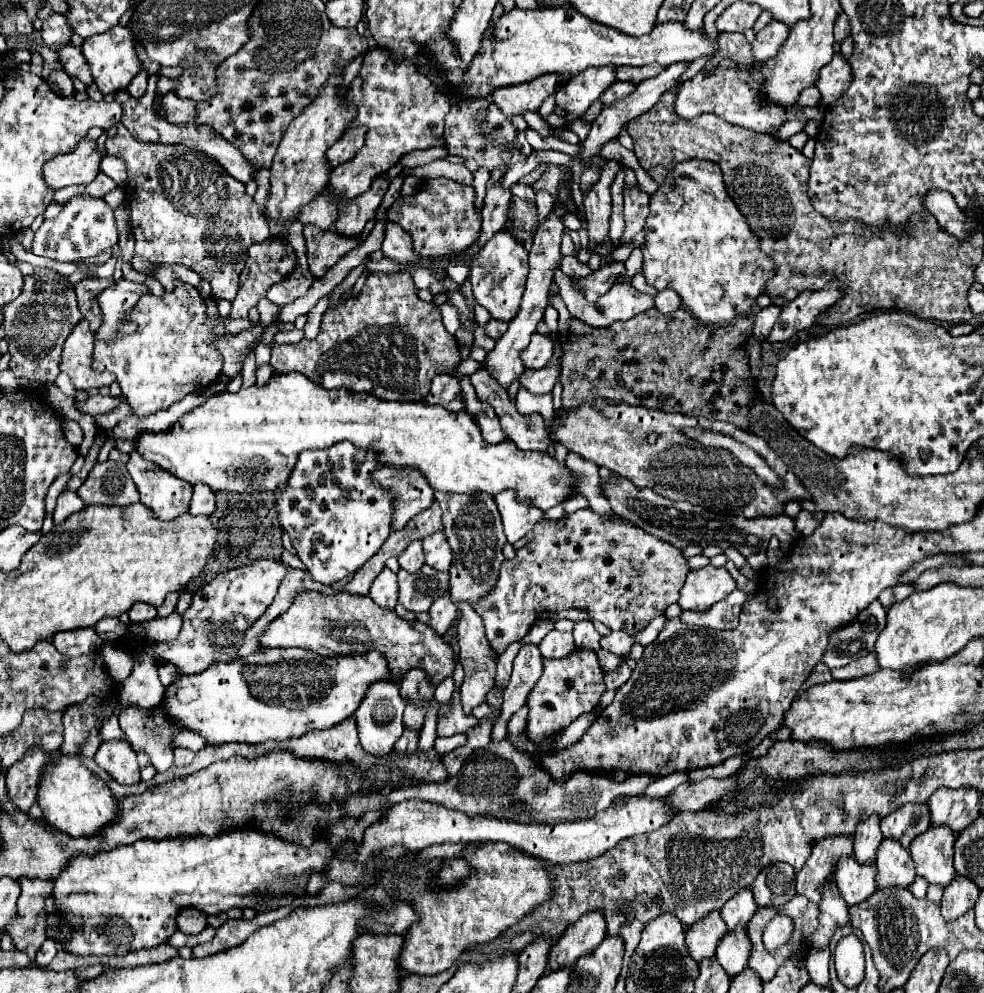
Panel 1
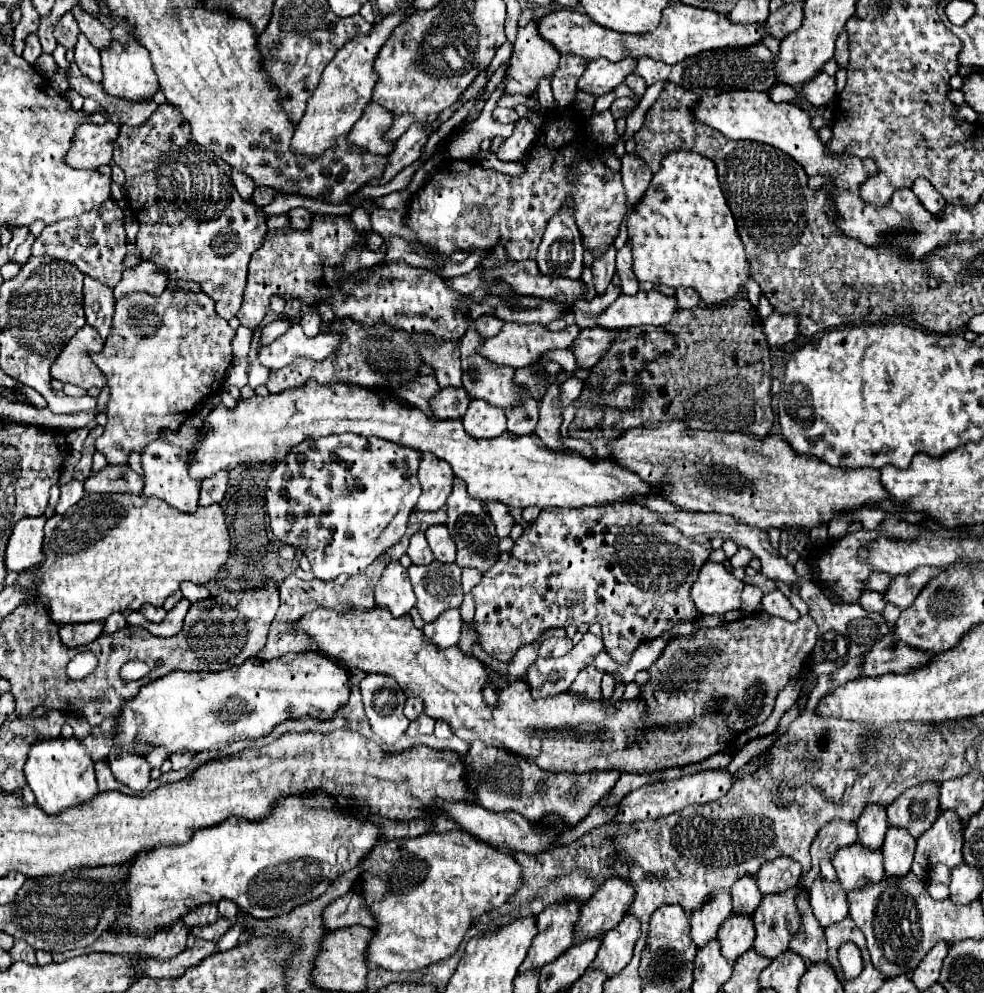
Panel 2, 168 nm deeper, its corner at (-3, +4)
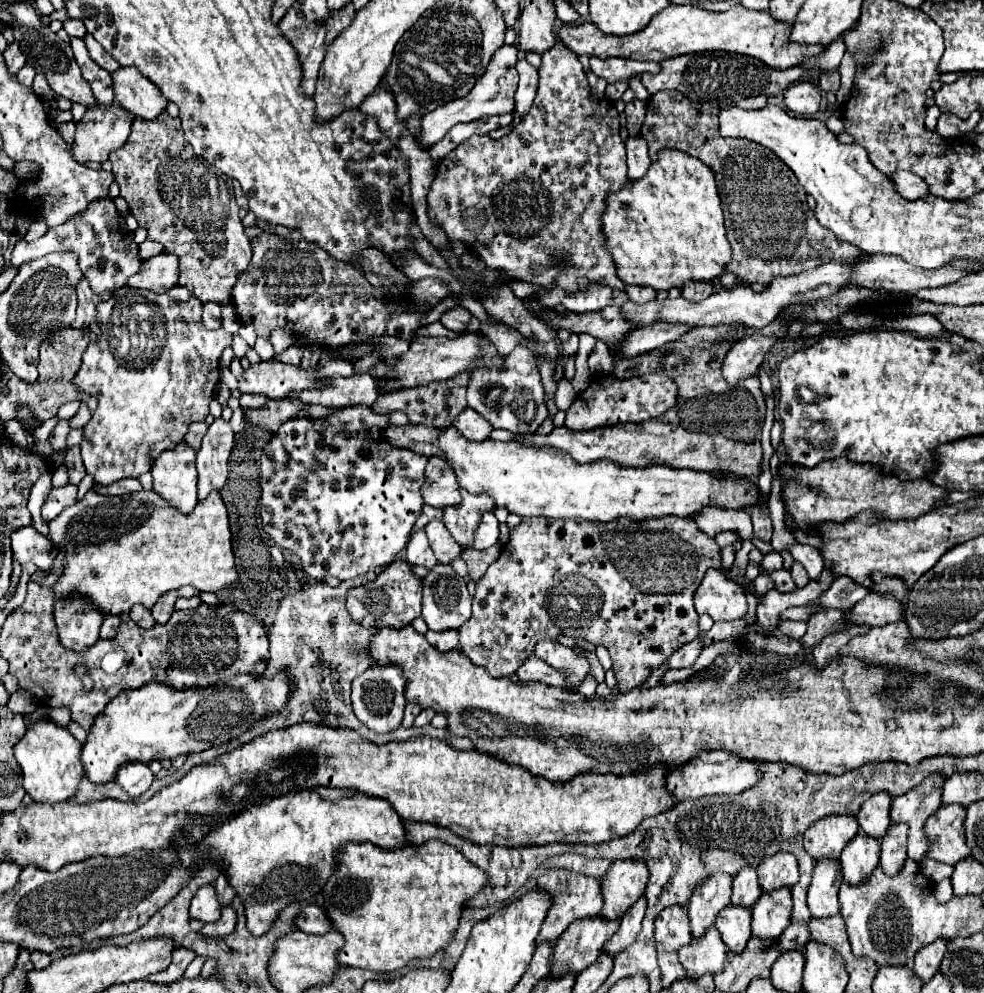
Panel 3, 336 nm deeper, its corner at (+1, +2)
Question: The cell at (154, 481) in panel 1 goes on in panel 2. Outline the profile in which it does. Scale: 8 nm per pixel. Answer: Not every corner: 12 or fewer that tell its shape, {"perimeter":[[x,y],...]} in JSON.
{"perimeter":[[163,440],[143,450],[145,496],[197,510],[201,482],[189,450]]}

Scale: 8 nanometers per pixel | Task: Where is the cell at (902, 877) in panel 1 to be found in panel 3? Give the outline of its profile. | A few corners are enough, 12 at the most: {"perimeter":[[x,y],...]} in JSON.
{"perimeter":[[907,824],[881,840],[881,868],[897,876],[907,860]]}

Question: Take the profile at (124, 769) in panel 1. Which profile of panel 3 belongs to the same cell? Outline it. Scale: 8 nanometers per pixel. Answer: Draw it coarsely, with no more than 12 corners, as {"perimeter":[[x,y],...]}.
{"perimeter":[[147,764],[119,766],[115,782],[133,798],[153,782]]}

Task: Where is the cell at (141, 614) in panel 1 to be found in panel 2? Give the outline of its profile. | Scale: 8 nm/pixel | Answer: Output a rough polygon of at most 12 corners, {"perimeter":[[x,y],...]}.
{"perimeter":[[145,604],[141,614],[149,622],[163,622],[165,610]]}

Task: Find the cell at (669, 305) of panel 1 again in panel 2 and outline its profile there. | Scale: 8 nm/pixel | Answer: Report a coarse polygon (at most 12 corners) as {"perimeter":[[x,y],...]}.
{"perimeter":[[677,288],[679,308],[695,308],[701,300],[691,288]]}

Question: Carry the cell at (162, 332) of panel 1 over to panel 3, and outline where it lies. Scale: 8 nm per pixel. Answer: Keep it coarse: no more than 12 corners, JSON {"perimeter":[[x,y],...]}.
{"perimeter":[[119,288],[83,352],[97,484],[149,472],[205,420],[225,330]]}

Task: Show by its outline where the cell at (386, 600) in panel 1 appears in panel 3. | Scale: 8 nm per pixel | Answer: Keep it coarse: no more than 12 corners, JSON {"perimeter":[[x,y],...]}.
{"perimeter":[[397,558],[351,590],[347,610],[367,628],[421,614],[419,578]]}

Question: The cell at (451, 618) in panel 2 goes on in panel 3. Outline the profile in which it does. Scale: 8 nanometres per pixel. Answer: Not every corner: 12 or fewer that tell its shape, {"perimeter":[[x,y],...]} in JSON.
{"perimeter":[[457,630],[431,632],[425,638],[441,652],[453,650],[459,644]]}

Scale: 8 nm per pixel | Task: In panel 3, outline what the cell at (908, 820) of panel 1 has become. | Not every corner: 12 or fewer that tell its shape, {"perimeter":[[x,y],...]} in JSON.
{"perimeter":[[943,776],[891,800],[891,822],[909,826],[907,856],[925,858],[923,824],[941,806]]}

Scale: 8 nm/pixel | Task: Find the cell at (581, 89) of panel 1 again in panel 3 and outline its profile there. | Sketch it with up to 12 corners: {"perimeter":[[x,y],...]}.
{"perimeter":[[591,58],[591,72],[609,84],[659,72],[659,64]]}

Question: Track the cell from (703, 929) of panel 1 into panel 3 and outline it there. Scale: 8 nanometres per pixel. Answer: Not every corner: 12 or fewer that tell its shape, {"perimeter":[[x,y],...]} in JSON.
{"perimeter":[[719,872],[695,888],[687,904],[693,938],[731,904],[731,876]]}

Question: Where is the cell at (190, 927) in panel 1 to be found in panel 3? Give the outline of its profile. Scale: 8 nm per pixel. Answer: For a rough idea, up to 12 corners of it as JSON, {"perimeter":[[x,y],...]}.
{"perimeter":[[201,886],[189,906],[193,920],[215,922],[221,916],[215,888]]}

